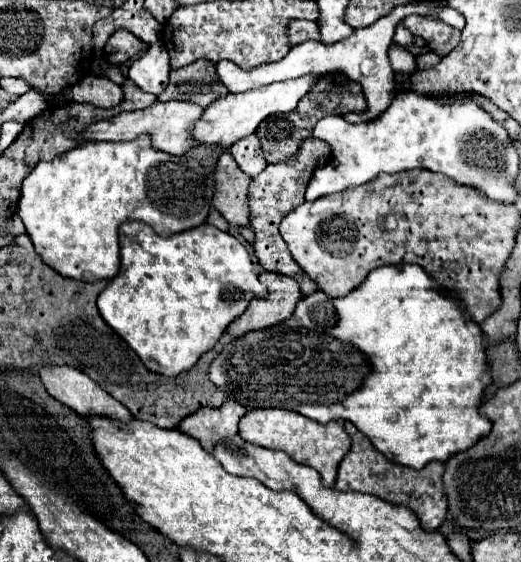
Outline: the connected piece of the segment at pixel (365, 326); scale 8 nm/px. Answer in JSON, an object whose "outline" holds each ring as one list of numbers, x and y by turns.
{"outline":[[378,267,370,271,366,281,358,289,350,291,346,297,332,299,324,295,324,291,316,291,314,295,302,297,296,305,294,315,286,319,284,323,268,327,264,331,252,331,250,335,242,339,226,343,218,359,210,367,210,379,214,385,224,387,230,393,230,397,240,401,244,407,248,405,250,409,282,407,282,409,306,415,318,423,352,421,358,427,358,431,362,431,382,455,386,455,394,463,400,463,412,469,422,469,430,461,444,463,450,455,470,449,482,435,490,433,490,421,480,413,482,393,492,383,490,361,486,357,486,339,482,339,482,329,474,321,466,319,462,311,458,311,458,303,454,303,454,299,446,299,446,295,438,291,438,283,434,283,434,279,430,279,430,275,422,271,422,267]]}

